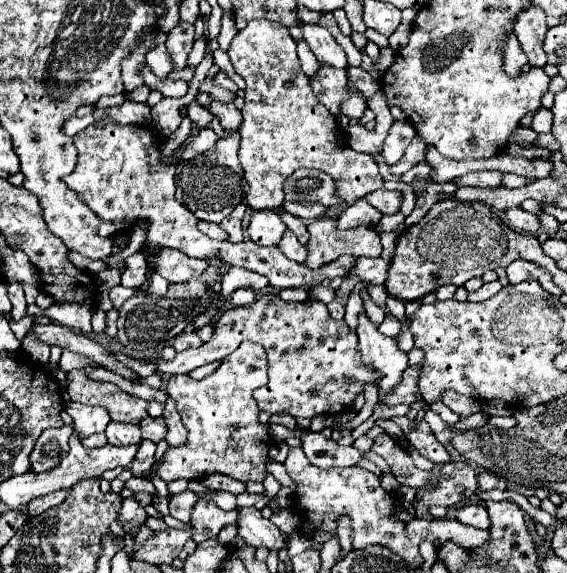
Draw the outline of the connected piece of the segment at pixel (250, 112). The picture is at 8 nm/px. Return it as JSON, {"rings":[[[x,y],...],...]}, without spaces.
{"rings":[[[251,20],[247,28],[239,30],[237,36],[231,40],[227,50],[235,72],[245,80],[245,106],[243,106],[243,124],[239,128],[241,134],[241,148],[239,160],[245,170],[245,180],[249,182],[247,192],[247,206],[253,210],[277,210],[283,204],[283,180],[291,176],[297,168],[315,168],[319,172],[329,172],[335,180],[335,194],[345,202],[353,204],[355,200],[367,196],[373,190],[383,188],[383,178],[377,170],[377,164],[369,154],[355,152],[347,148],[343,130],[337,124],[337,118],[319,104],[319,98],[313,94],[309,86],[309,78],[303,74],[299,58],[297,58],[297,44],[293,42],[289,30],[271,20]]]}

